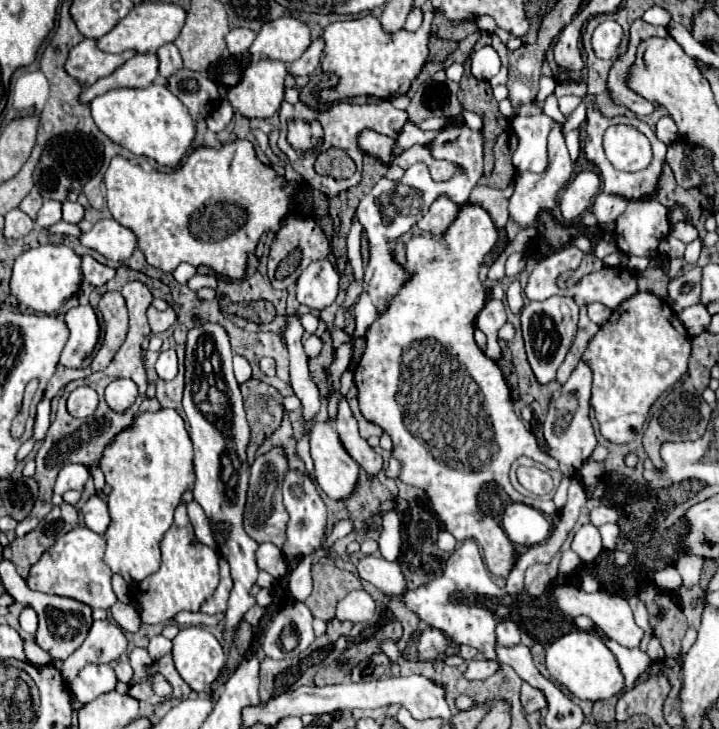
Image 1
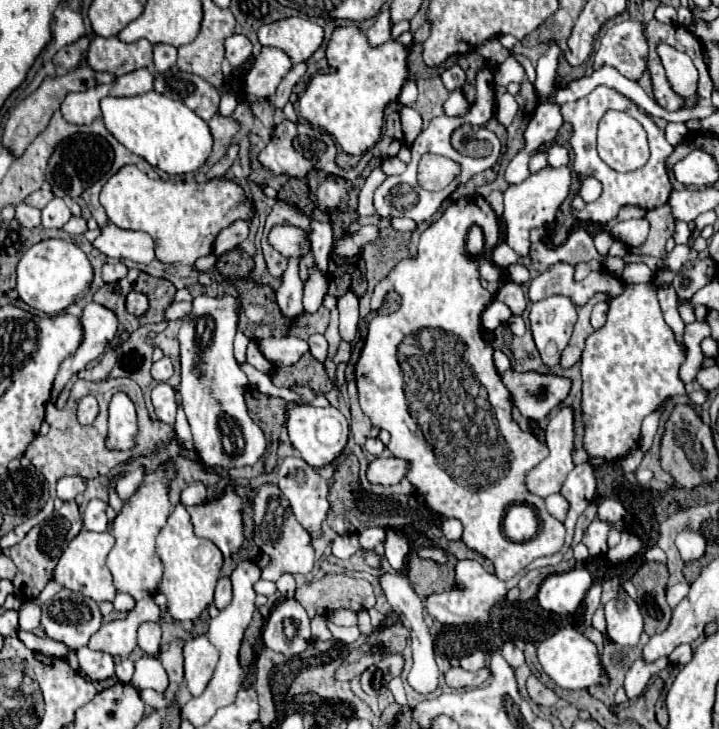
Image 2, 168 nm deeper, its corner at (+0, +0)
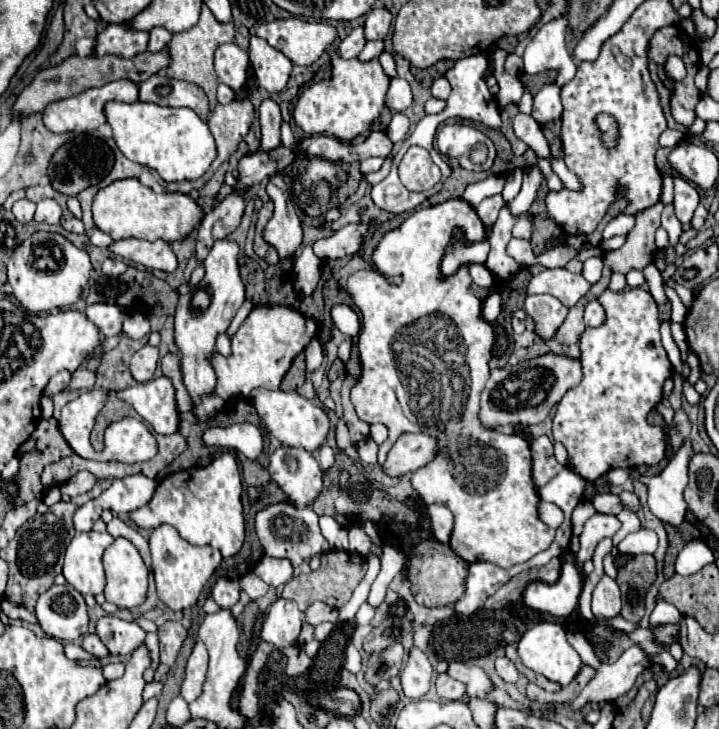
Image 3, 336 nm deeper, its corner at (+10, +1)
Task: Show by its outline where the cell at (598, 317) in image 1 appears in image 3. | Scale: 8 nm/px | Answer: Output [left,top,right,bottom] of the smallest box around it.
[585,300,605,326]

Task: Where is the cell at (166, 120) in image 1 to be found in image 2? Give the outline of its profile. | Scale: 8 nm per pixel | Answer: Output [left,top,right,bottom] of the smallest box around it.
[101,91,213,175]

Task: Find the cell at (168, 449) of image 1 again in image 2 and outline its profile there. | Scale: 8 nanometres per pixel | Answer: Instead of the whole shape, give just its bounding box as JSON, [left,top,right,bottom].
[107,463,177,601]

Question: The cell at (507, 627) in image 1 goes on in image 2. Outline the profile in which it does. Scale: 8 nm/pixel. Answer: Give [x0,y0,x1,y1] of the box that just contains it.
[501,641,525,667]

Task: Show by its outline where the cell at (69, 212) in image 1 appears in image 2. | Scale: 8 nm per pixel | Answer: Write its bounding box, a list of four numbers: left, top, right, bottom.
[63,215,87,235]

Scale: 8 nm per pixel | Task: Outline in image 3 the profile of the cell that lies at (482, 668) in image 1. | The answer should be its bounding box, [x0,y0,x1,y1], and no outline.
[435,674,465,700]

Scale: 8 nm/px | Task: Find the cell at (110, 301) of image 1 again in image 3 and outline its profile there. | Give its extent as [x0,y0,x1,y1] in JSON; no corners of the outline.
[69,368,95,390]

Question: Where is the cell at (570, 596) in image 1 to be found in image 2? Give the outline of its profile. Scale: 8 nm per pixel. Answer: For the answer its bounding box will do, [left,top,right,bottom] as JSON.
[605,593,643,645]

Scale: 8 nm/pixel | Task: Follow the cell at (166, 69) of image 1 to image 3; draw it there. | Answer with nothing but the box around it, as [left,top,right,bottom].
[149,26,173,52]

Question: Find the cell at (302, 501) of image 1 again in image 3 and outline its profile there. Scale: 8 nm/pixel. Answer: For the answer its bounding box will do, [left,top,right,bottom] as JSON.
[269,446,323,508]

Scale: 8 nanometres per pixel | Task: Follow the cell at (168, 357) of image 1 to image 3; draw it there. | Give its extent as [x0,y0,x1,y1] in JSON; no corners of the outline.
[131,344,159,382]

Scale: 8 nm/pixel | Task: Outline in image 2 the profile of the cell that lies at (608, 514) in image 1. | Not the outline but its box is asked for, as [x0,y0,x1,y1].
[597,499,625,523]

